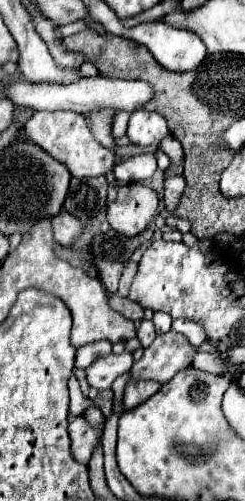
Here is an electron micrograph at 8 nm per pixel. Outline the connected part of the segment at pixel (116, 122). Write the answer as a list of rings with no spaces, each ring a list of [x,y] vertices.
[[[117,113],[113,117],[113,137],[123,137],[127,131],[127,121],[129,113]]]

